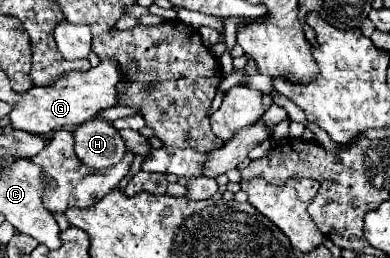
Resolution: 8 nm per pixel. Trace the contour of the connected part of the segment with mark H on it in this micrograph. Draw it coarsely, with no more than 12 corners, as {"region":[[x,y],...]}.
{"region":[[109,121],[73,131],[75,153],[87,167],[119,163],[125,141]]}

